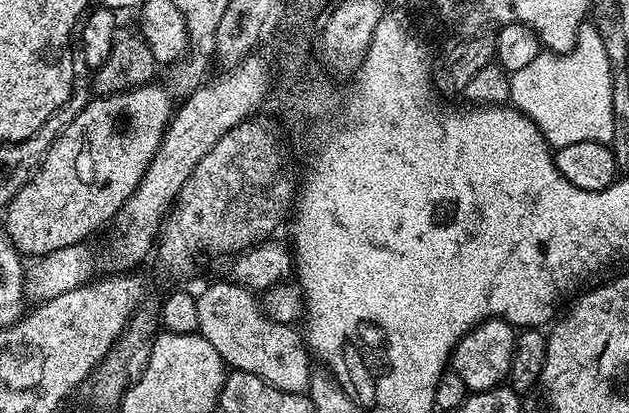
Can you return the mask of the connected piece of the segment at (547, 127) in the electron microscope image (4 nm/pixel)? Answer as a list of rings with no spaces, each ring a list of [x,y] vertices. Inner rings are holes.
[[[590,21],[584,22],[575,39],[575,48],[562,53],[540,53],[523,69],[510,72],[510,102],[516,111],[527,115],[552,148],[577,145],[581,141],[610,144],[613,137],[613,81],[609,57],[597,29]]]

